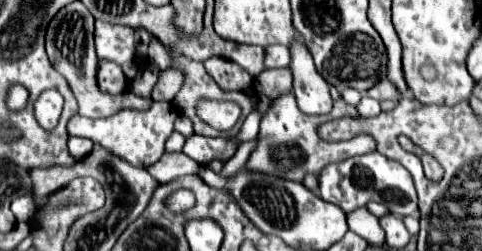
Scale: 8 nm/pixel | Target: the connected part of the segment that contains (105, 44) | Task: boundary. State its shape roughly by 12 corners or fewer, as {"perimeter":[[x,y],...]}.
{"perimeter":[[95,21],[97,57],[125,65],[135,31]]}

